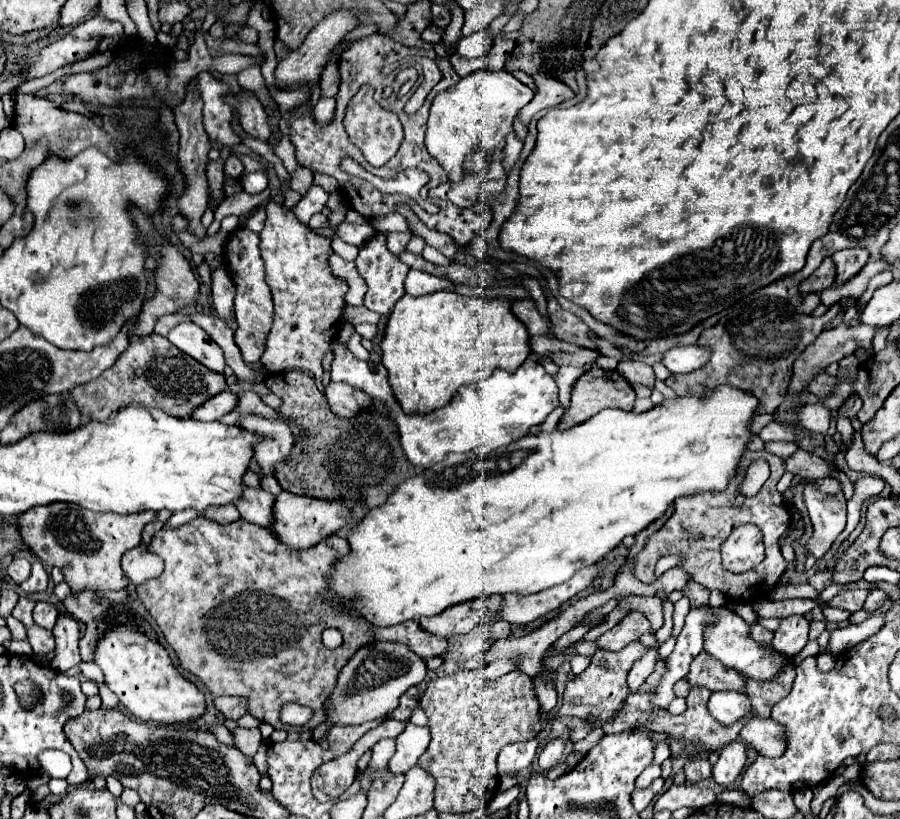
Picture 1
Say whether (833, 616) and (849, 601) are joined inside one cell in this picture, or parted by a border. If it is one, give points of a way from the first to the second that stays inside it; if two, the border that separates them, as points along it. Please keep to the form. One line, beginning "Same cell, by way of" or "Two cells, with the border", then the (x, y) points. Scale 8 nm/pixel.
Two cells, with the border (825, 604), (829, 607), (847, 610), (849, 613), (851, 613)

